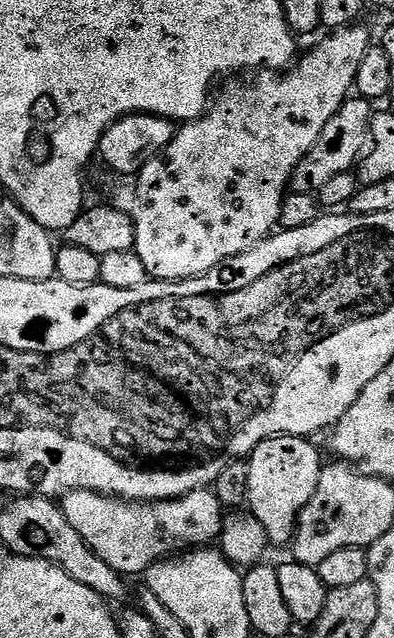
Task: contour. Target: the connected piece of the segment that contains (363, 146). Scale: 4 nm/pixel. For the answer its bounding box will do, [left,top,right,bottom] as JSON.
[289,97,372,196]

